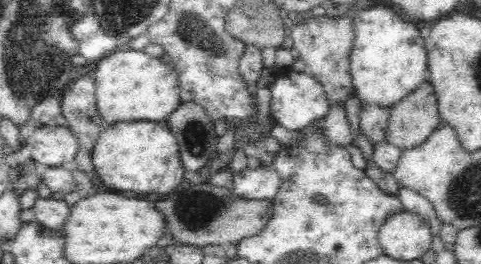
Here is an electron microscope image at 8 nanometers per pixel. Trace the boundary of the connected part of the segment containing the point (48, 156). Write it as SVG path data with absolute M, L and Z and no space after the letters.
M56 123L24 130L21 142L31 147L31 161L47 167L74 165L80 156L80 145L72 131Z

